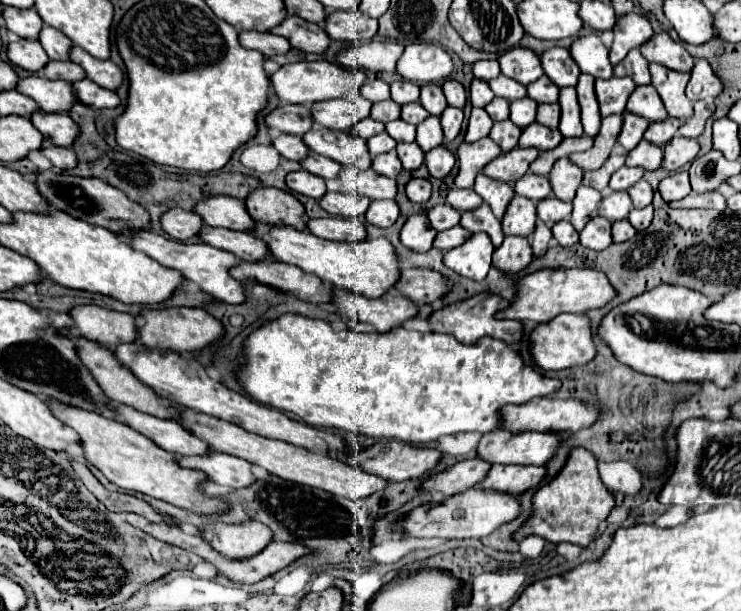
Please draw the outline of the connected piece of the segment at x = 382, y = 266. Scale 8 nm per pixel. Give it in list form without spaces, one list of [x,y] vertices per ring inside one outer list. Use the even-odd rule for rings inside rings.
[[[256,223],[252,229],[254,237],[260,237],[274,259],[300,267],[306,273],[318,275],[324,283],[354,291],[364,297],[380,297],[398,281],[398,257],[388,239],[366,239],[360,243],[336,243],[328,239],[318,239],[310,231],[298,231],[286,225]],[[266,229],[266,233],[264,233]]]

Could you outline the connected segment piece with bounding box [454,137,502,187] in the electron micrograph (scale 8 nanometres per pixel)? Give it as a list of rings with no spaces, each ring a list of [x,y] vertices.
[[[488,137],[474,141],[474,143],[462,143],[458,147],[458,175],[454,179],[454,187],[472,187],[474,177],[482,171],[486,163],[490,163],[494,157],[498,157],[502,149]]]

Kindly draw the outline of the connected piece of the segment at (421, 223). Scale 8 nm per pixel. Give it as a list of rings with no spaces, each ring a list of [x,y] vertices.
[[[410,215],[400,229],[400,243],[410,251],[428,251],[432,249],[432,241],[436,237],[436,229],[430,227],[426,215]]]

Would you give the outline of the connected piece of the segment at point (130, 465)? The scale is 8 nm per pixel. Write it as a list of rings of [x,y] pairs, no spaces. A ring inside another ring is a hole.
[[[48,401],[48,407],[60,421],[70,425],[80,435],[80,445],[84,459],[98,467],[108,481],[114,485],[146,493],[156,499],[164,499],[176,507],[200,513],[200,515],[214,515],[226,509],[226,505],[218,499],[202,497],[198,493],[198,485],[206,481],[206,475],[202,471],[184,469],[176,463],[176,457],[164,449],[160,449],[156,443],[152,443],[148,437],[140,435],[138,431],[114,421],[100,417],[98,413],[88,413],[86,409],[72,409],[72,405],[60,405],[58,401]]]

